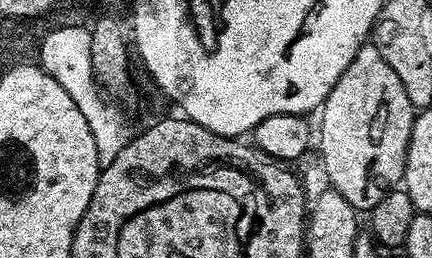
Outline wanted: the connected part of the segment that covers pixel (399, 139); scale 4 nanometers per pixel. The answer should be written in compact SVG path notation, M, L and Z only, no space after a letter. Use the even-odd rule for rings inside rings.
M366 41L351 57L351 65L343 69L343 77L335 81L331 93L325 98L320 108L321 115L321 163L325 166L325 175L329 178L328 186L343 193L347 201L358 213L368 213L389 191L394 190L404 180L407 145L411 141L411 129L415 108L403 89L395 69L383 61L383 53L372 41Z

